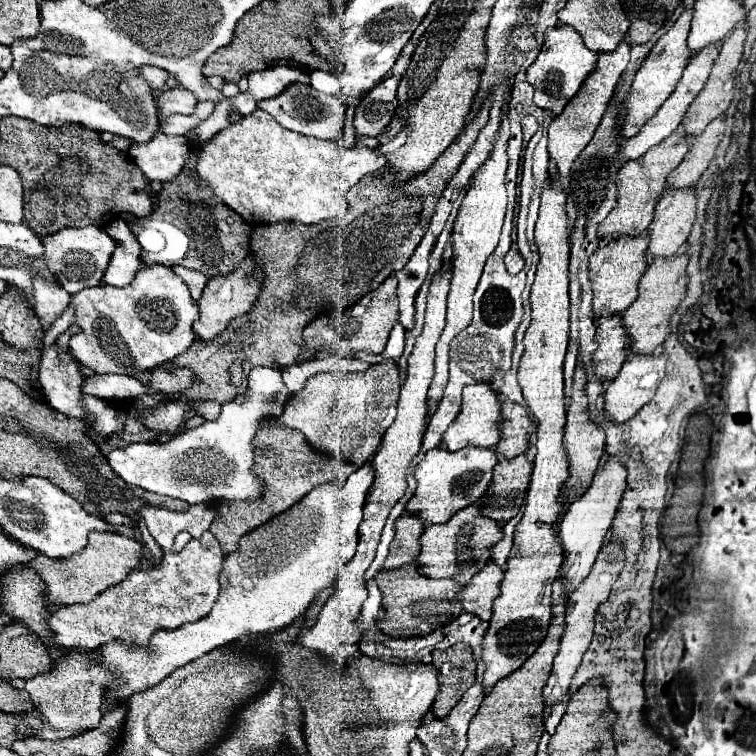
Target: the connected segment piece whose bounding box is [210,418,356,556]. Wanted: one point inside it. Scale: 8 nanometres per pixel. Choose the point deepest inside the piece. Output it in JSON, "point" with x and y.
{"point":[283,460]}

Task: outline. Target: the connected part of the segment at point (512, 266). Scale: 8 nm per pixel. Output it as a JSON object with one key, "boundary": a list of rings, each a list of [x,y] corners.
{"boundary":[[[512,244],[512,248],[508,250],[508,254],[506,254],[506,258],[504,258],[504,264],[506,264],[506,272],[508,272],[508,274],[518,274],[518,272],[522,270],[524,260],[520,258],[520,254],[518,254],[518,250],[516,250],[516,244]]]}

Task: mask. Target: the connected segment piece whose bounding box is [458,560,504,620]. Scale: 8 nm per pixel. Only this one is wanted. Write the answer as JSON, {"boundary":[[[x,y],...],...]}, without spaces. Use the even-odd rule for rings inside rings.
{"boundary":[[[492,560],[478,570],[472,580],[458,592],[458,602],[470,614],[488,620],[492,616],[492,602],[498,596],[498,584],[502,580],[502,568],[496,566]]]}

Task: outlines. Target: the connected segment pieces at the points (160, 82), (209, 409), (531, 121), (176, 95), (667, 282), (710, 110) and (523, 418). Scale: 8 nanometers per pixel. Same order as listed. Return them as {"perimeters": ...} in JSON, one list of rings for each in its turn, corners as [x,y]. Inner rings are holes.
{"perimeters":[[[[142,66],[140,68],[140,76],[148,82],[148,86],[154,90],[154,92],[160,92],[166,84],[166,78],[170,76],[166,70],[160,70],[160,68],[154,68],[154,66]]],[[[200,402],[194,406],[194,410],[206,420],[216,420],[220,416],[220,404],[218,402]]],[[[526,114],[524,118],[522,118],[522,132],[524,132],[524,144],[532,138],[532,134],[538,130],[538,122],[536,122],[536,118],[532,116],[532,114]]],[[[180,86],[168,88],[160,94],[154,96],[156,106],[158,106],[158,120],[160,124],[166,122],[172,114],[192,114],[196,108],[196,96]]],[[[680,254],[680,256],[670,256],[670,258],[658,258],[646,268],[644,276],[638,282],[638,298],[634,300],[630,308],[622,312],[622,326],[626,328],[632,340],[630,342],[632,354],[656,352],[656,348],[670,334],[670,328],[668,328],[670,314],[676,310],[676,306],[680,304],[686,292],[686,280],[688,280],[686,264],[688,264],[688,256]]],[[[744,22],[738,24],[738,28],[722,42],[720,46],[720,54],[712,66],[712,72],[710,72],[710,78],[706,82],[706,86],[702,88],[702,92],[694,98],[694,102],[688,106],[682,122],[680,122],[680,128],[686,132],[686,136],[698,136],[702,134],[702,130],[706,128],[706,124],[710,124],[714,118],[722,116],[734,96],[734,72],[738,68],[738,62],[742,58],[742,44],[744,44],[744,38],[746,38],[746,26]]],[[[512,400],[500,402],[500,412],[502,420],[498,424],[500,440],[494,446],[496,454],[504,458],[524,454],[528,448],[528,426],[530,426],[528,412]]]]}

